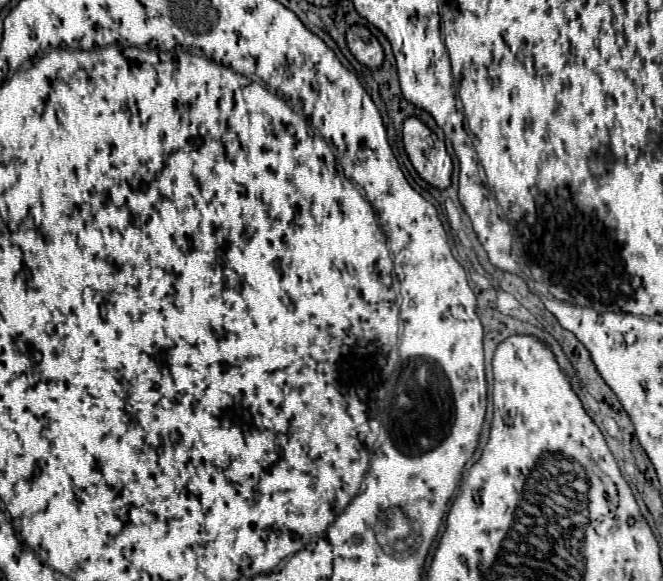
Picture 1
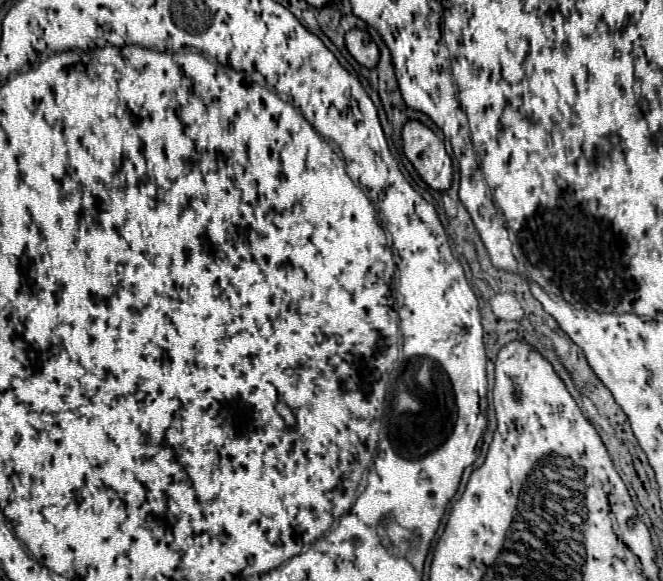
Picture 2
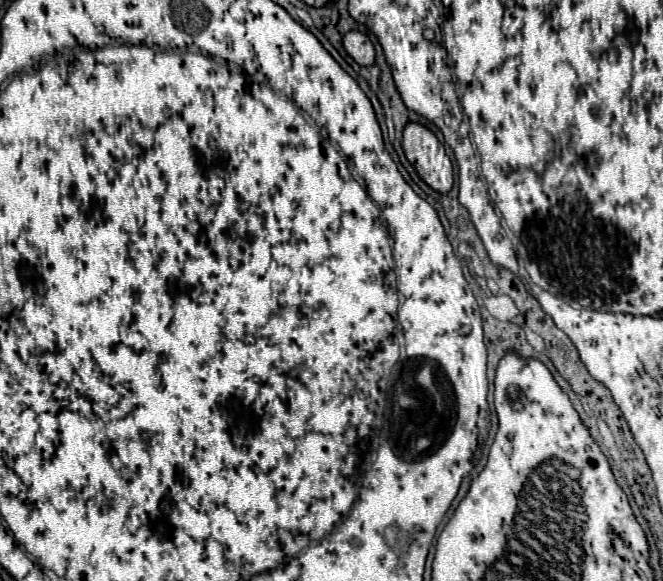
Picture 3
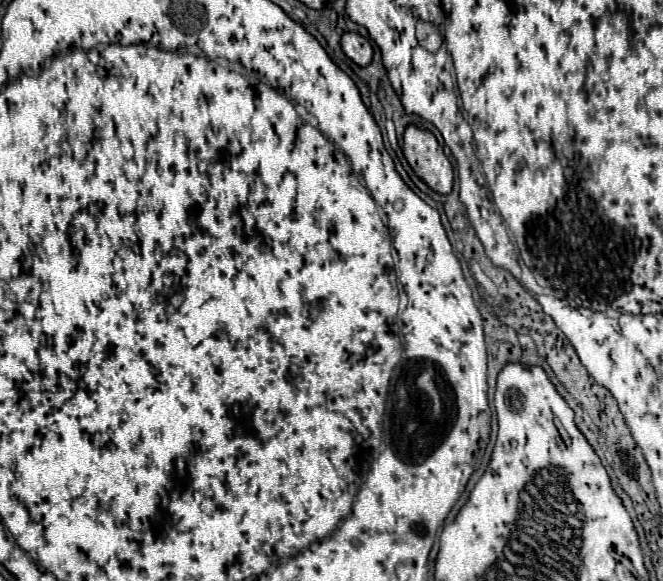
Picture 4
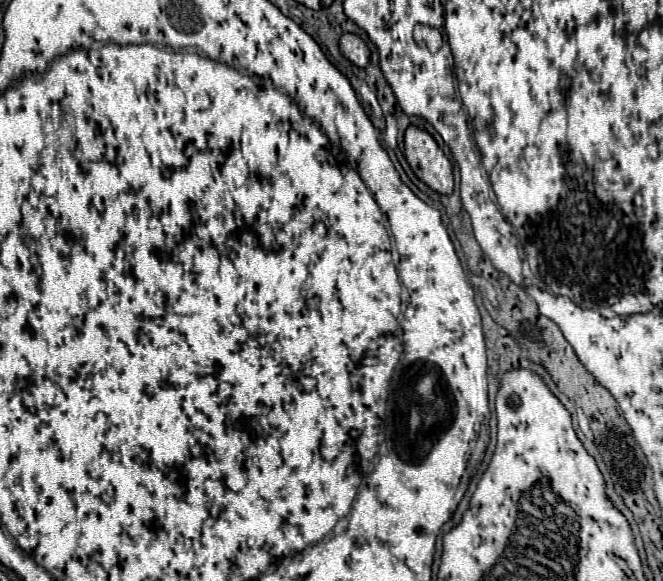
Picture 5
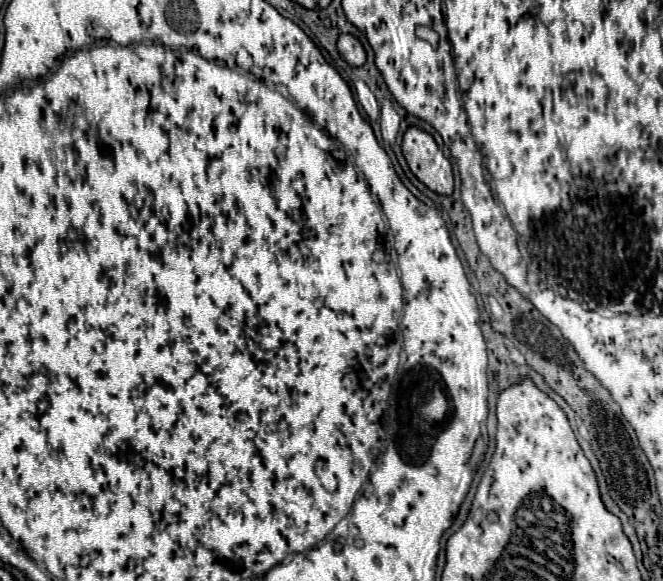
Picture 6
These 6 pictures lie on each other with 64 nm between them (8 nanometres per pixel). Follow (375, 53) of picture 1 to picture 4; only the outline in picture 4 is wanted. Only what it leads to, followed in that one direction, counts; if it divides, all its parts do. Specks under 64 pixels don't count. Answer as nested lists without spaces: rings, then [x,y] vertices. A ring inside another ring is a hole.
[[[346,32],[342,36],[342,50],[344,54],[354,60],[358,66],[368,66],[372,62],[372,46],[366,38],[362,38],[356,32]]]

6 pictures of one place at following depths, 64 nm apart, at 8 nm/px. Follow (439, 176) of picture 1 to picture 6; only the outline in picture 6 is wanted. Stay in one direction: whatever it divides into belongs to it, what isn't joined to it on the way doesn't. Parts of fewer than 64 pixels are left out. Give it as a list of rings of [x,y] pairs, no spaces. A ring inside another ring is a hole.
[[[408,128],[402,140],[402,154],[412,174],[432,192],[450,196],[454,190],[452,164],[442,154],[434,138],[418,128]]]

